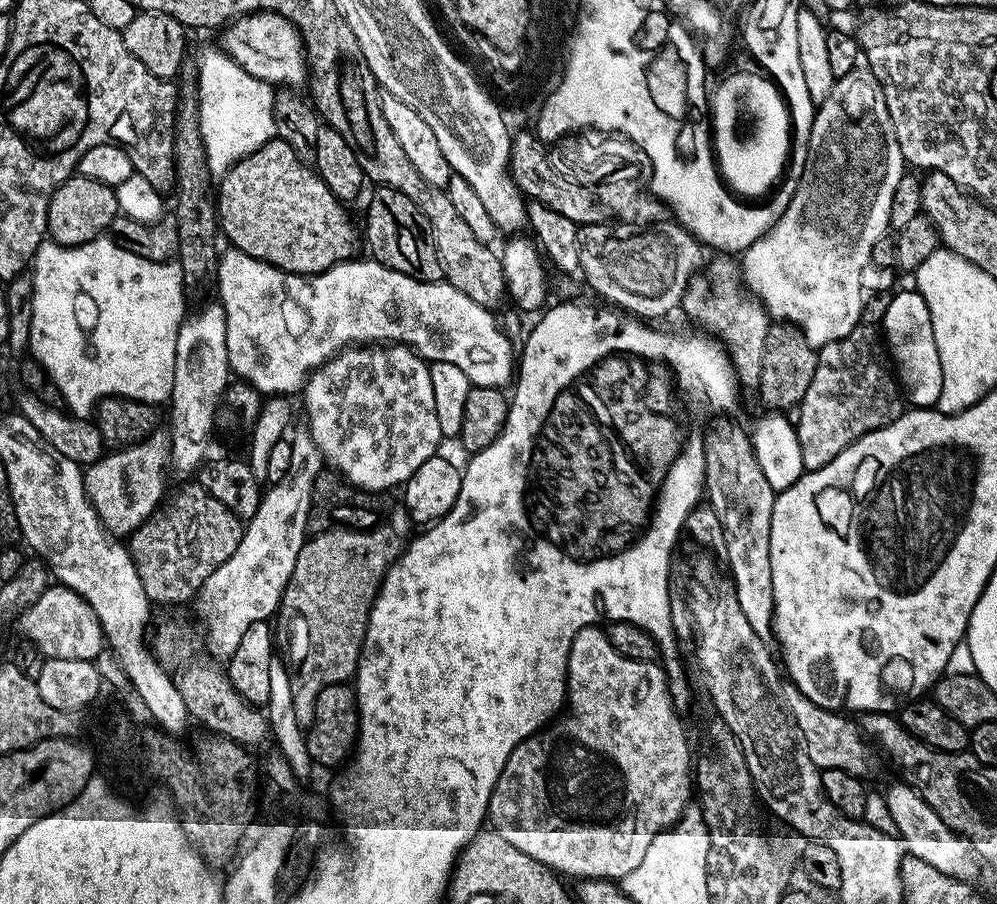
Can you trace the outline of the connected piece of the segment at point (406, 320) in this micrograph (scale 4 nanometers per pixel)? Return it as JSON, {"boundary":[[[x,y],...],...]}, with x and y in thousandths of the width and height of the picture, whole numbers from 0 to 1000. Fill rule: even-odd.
{"boundary":[[[229,272],[226,275],[220,280],[215,306],[221,317],[219,335],[227,347],[229,406],[234,417],[252,425],[263,436],[300,435],[306,420],[338,389],[354,383],[381,383],[386,378],[406,381],[433,403],[452,400],[479,429],[505,430],[506,425],[515,424],[516,389],[514,394],[511,368],[498,354],[496,356],[490,342],[449,313],[422,312],[414,305],[399,303],[399,299],[391,299],[372,285],[354,285],[316,305],[298,305],[257,288],[238,274]]]}

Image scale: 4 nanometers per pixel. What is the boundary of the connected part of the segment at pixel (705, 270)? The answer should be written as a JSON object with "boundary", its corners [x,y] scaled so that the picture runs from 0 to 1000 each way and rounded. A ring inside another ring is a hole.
{"boundary":[[[718,281],[695,305],[686,323],[685,340],[694,341],[694,350],[710,369],[722,367],[721,375],[734,397],[738,419],[754,431],[761,430],[764,414],[764,392],[768,387],[768,374],[772,351],[766,337],[748,322],[744,313],[744,296],[733,282]]]}

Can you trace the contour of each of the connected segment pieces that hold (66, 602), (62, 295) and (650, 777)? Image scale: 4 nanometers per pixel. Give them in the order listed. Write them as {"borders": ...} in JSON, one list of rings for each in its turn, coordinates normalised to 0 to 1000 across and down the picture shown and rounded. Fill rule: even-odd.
{"borders":[[[[50,648],[18,683],[19,702],[40,717],[41,723],[50,730],[54,728],[78,728],[95,731],[100,720],[105,720],[106,709],[100,685],[92,671],[76,655],[63,648]]],[[[105,259],[96,264],[79,270],[73,274],[66,274],[55,268],[41,270],[36,279],[36,285],[30,296],[32,315],[34,316],[34,352],[30,361],[30,394],[48,412],[49,420],[56,424],[58,431],[64,438],[67,455],[74,460],[88,462],[93,459],[94,452],[105,438],[125,438],[127,442],[141,442],[143,447],[163,448],[173,436],[175,427],[175,392],[179,383],[179,365],[185,356],[185,300],[181,298],[176,287],[154,290],[146,285],[138,285],[138,281],[130,281],[122,271],[116,269],[111,260]]],[[[595,692],[580,697],[580,701],[574,708],[570,725],[568,787],[532,816],[524,820],[512,834],[489,888],[488,906],[491,912],[493,907],[492,915],[499,923],[504,923],[504,927],[508,927],[512,936],[520,936],[524,945],[532,945],[532,949],[544,954],[559,967],[565,967],[567,970],[578,969],[577,971],[587,973],[625,975],[626,969],[632,967],[632,962],[636,962],[644,954],[648,939],[651,938],[652,931],[656,931],[659,923],[682,908],[686,895],[691,893],[693,885],[690,884],[693,881],[695,884],[696,881],[696,858],[692,853],[692,836],[690,841],[690,814],[686,811],[685,799],[678,791],[680,791],[680,784],[670,765],[670,749],[661,733],[649,735],[648,732],[636,732],[632,728],[624,728],[624,723],[620,723],[620,719],[612,715],[609,698],[601,694]]]]}

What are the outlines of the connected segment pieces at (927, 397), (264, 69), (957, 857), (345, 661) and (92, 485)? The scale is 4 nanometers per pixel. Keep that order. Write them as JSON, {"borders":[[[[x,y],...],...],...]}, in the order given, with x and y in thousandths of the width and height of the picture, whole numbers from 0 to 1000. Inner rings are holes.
{"borders":[[[[912,321],[895,327],[885,357],[885,372],[910,446],[920,451],[939,451],[941,436],[945,436],[945,400],[937,378],[933,343],[922,323]]],[[[254,13],[252,18],[240,18],[228,28],[220,40],[219,49],[224,58],[235,69],[239,69],[239,73],[243,73],[247,82],[255,86],[265,88],[274,95],[288,95],[297,100],[310,83],[310,72],[307,70],[301,35],[288,20],[280,18],[278,13]]],[[[900,865],[893,868],[891,876],[886,877],[886,883],[893,896],[893,905],[897,905],[899,920],[910,946],[925,949],[925,954],[931,954],[933,958],[945,962],[945,967],[955,969],[958,973],[974,975],[976,948],[973,946],[972,935],[948,914],[945,905],[937,900],[935,893],[912,867]]],[[[338,582],[327,588],[316,590],[305,598],[299,613],[297,629],[286,649],[279,681],[285,685],[285,690],[289,694],[287,733],[293,742],[291,763],[295,770],[295,791],[298,792],[301,804],[306,808],[313,801],[319,768],[323,768],[327,759],[352,753],[357,747],[373,668],[377,665],[381,645],[384,644],[389,627],[399,618],[403,610],[403,597],[401,602],[396,586],[385,583],[366,586]]],[[[157,476],[141,491],[129,491],[109,499],[83,519],[84,541],[98,569],[101,581],[113,594],[127,595],[142,577],[146,577],[164,549],[164,518],[171,513],[171,482]]]]}

